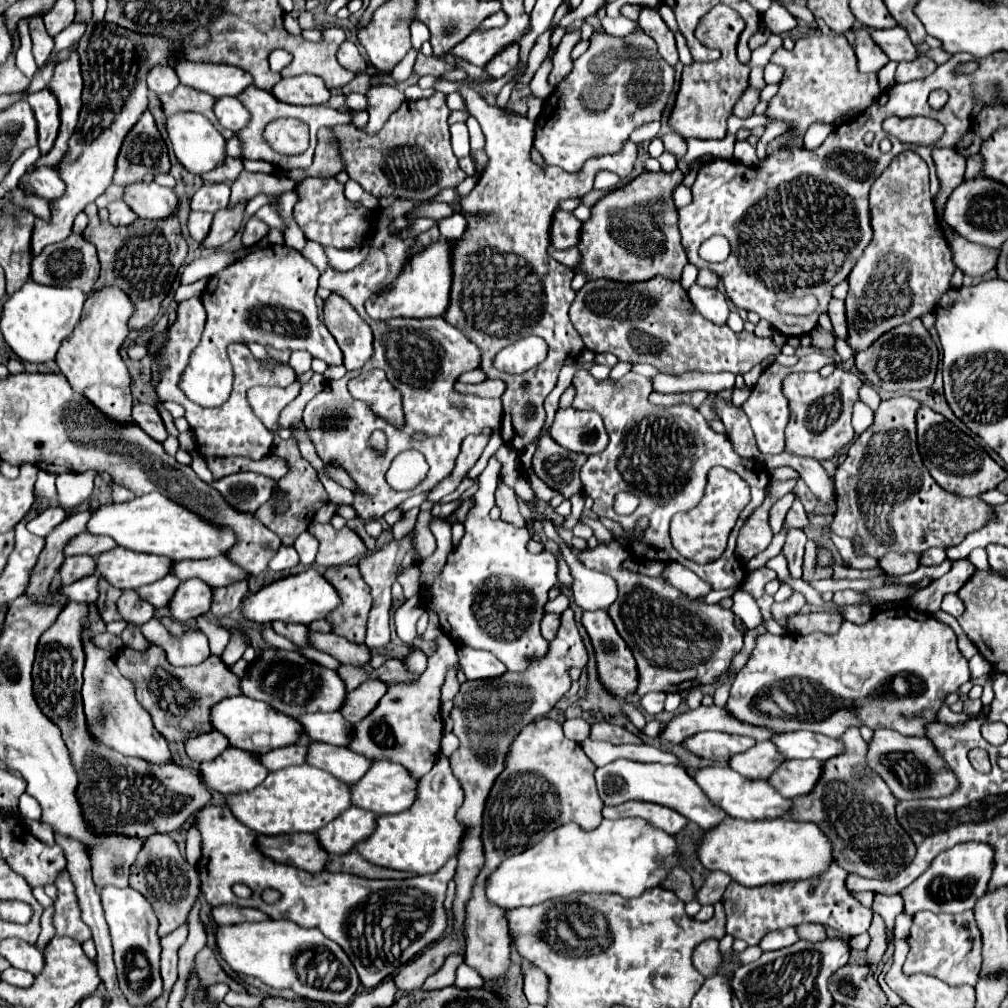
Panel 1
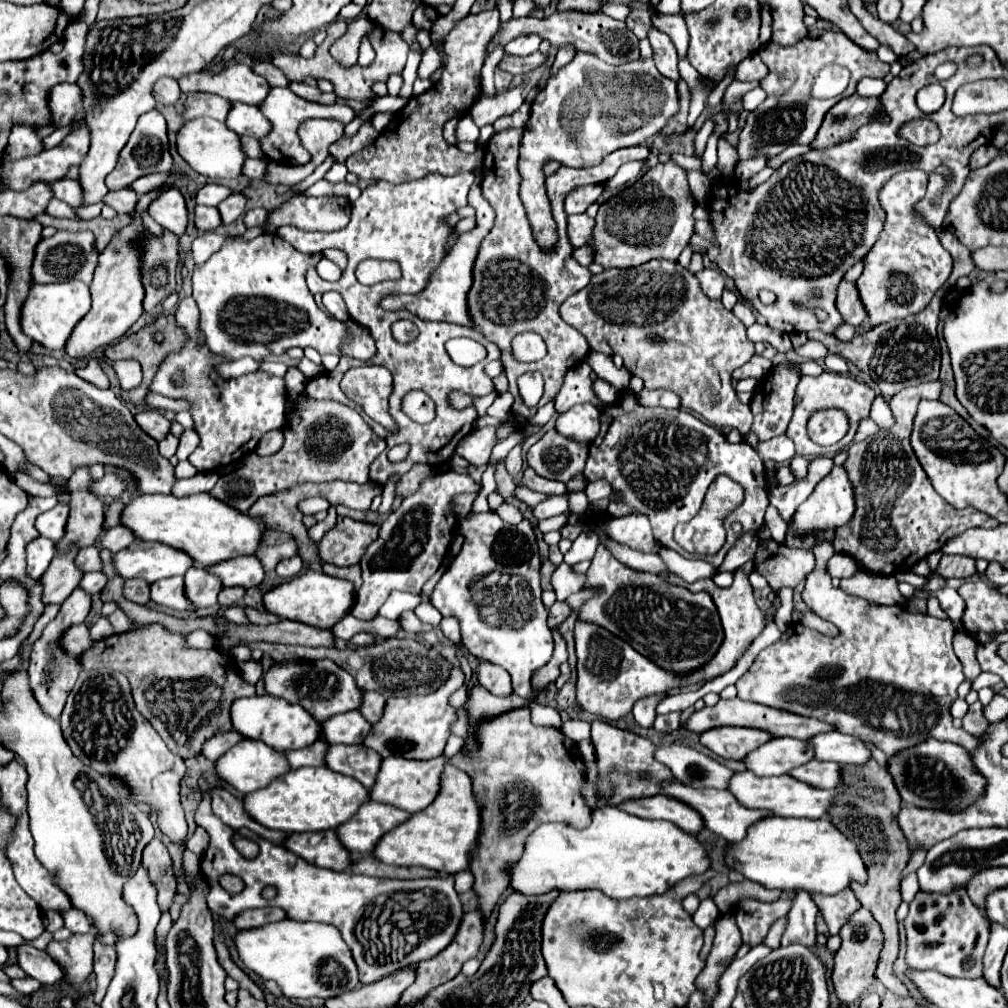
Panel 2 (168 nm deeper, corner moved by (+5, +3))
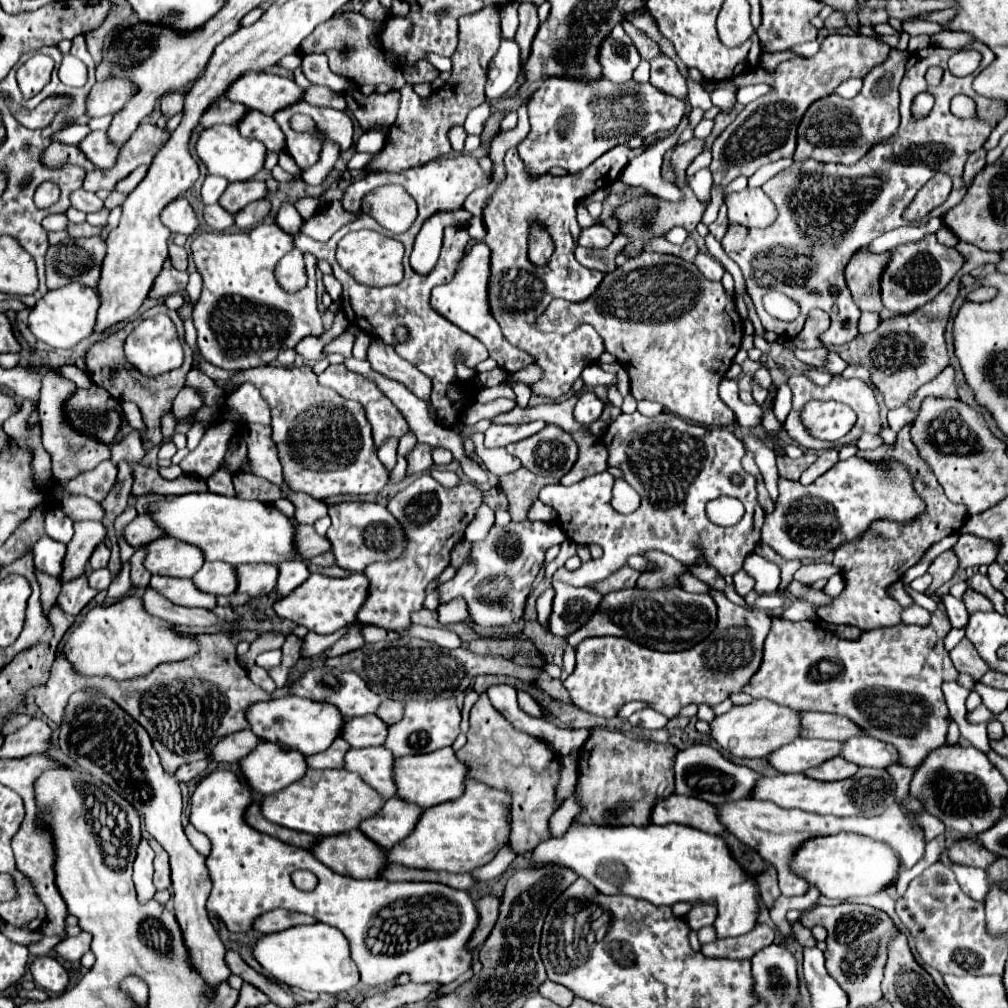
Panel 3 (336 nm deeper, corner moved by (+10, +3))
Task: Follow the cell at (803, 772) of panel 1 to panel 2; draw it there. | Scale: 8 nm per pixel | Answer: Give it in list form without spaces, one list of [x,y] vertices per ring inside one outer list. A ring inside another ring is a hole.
[[[809,761],[797,769],[793,769],[789,775],[803,781],[803,783],[809,783],[817,789],[833,789],[841,783],[841,765],[835,763],[835,761]]]

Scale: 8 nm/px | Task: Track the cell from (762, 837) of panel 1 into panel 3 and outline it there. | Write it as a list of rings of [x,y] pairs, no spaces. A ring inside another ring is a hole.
[[[836,833],[804,841],[790,859],[790,869],[804,877],[808,885],[822,889],[824,897],[848,901],[850,897],[874,895],[888,889],[900,875],[900,859],[880,841],[858,833]]]

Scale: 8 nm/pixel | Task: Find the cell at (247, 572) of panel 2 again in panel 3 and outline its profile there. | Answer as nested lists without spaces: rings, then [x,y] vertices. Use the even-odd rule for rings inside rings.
[[[238,565],[238,591],[248,593],[250,597],[270,593],[276,587],[278,567],[276,565]]]

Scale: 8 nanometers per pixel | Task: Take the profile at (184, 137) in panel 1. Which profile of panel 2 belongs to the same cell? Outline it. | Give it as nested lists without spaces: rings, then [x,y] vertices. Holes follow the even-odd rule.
[[[207,117],[187,121],[179,129],[177,151],[191,165],[191,169],[195,169],[197,173],[211,177],[211,179],[241,177],[243,175],[243,163],[247,159],[243,145],[241,145],[241,137],[237,133],[233,133],[231,129],[227,129],[225,123],[219,123],[219,121],[213,121],[213,119],[207,119]]]

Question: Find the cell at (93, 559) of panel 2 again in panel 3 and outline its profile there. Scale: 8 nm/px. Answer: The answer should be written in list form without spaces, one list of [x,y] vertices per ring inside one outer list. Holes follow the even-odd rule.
[[[100,543],[100,545],[94,549],[88,565],[90,565],[90,569],[100,569],[100,567],[106,567],[106,565],[108,565],[108,559],[110,559],[110,549],[108,549],[104,543]]]

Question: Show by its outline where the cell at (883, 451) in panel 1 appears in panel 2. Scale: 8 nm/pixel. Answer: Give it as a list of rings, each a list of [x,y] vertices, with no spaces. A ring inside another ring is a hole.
[[[941,381],[903,389],[891,399],[891,411],[897,421],[895,427],[881,431],[875,439],[849,445],[845,469],[855,489],[857,511],[849,525],[835,531],[833,547],[835,553],[849,555],[861,563],[861,569],[867,573],[893,575],[897,571],[907,571],[917,561],[925,559],[933,551],[939,551],[949,539],[971,527],[997,527],[997,521],[987,513],[981,513],[973,507],[955,509],[945,499],[941,499],[909,445],[919,401],[939,399],[939,395]]]

